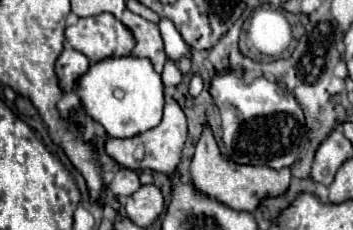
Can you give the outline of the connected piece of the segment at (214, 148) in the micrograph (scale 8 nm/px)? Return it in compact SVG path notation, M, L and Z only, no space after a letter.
M209 128L203 130L197 148L195 148L195 156L191 160L191 168L189 168L189 176L191 176L191 184L197 192L233 208L233 210L255 210L257 204L261 202L263 196L267 194L281 194L287 190L289 180L291 180L291 168L281 168L281 170L273 170L267 166L249 166L249 164L237 164L231 158L227 158Z

